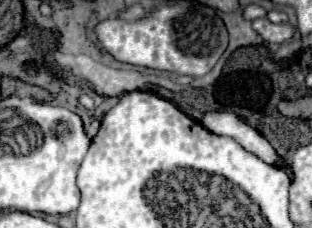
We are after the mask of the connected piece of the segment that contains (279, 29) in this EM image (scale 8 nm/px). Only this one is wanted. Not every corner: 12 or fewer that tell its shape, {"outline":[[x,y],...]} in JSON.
{"outline":[[256,18],[252,28],[270,44],[294,36],[292,24]]}

